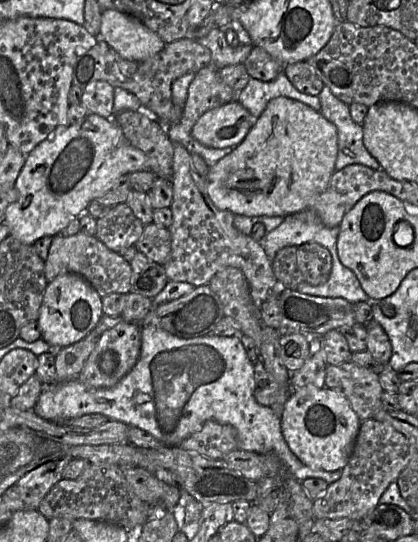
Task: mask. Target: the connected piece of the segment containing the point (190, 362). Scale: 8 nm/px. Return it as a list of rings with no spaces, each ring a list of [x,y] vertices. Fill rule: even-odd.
[[[153,325],[142,326],[140,334],[139,359],[132,370],[115,386],[95,389],[86,386],[79,379],[45,385],[33,408],[34,413],[54,423],[63,423],[89,414],[102,414],[109,420],[137,427],[166,446],[178,446],[192,434],[199,432],[205,422],[212,420],[236,428],[237,449],[277,455],[299,481],[320,478],[330,485],[340,479],[342,470],[313,470],[292,454],[283,437],[280,418],[271,407],[260,405],[254,397],[254,364],[249,360],[240,337],[209,334],[181,338]]]

